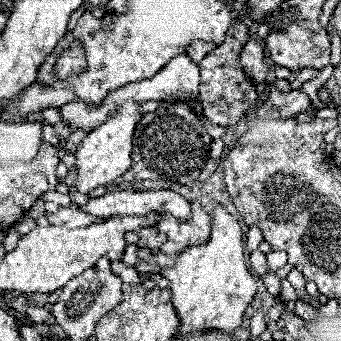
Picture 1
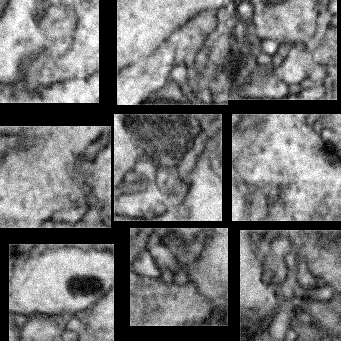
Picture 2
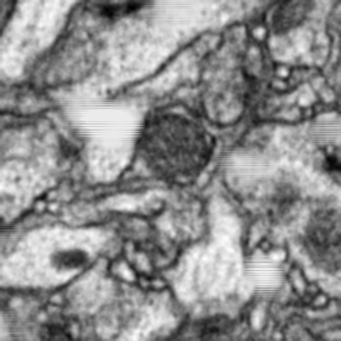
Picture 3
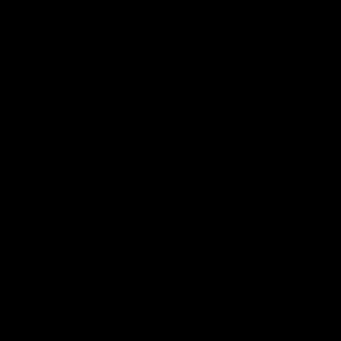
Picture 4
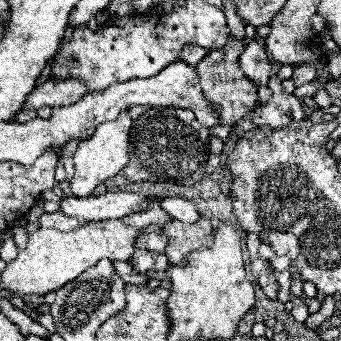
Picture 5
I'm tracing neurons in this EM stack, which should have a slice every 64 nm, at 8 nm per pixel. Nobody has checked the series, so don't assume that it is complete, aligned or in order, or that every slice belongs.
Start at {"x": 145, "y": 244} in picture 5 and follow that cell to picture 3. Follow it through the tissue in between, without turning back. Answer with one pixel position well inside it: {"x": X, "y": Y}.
{"x": 139, "y": 230}

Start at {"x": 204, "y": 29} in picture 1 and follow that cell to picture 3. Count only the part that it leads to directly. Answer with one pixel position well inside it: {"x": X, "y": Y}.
{"x": 132, "y": 45}

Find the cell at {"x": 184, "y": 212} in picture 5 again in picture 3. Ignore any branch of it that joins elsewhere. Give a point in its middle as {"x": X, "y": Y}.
{"x": 149, "y": 202}

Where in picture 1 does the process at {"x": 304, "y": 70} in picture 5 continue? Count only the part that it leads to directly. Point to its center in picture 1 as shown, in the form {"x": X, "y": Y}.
{"x": 297, "y": 79}

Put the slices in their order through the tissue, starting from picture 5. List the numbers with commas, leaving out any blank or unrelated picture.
5, 1, 3, 2

